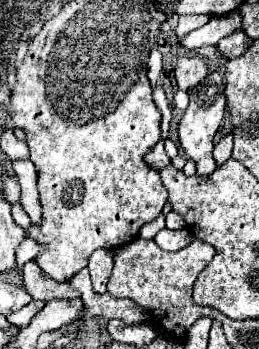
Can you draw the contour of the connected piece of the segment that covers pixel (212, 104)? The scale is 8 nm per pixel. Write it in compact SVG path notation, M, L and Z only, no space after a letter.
M211 72L207 74L207 78L203 82L199 82L197 86L193 86L189 90L191 102L189 108L185 110L181 122L179 122L179 142L181 148L185 150L187 158L191 158L197 164L197 174L207 176L217 168L217 162L213 160L213 138L215 132L221 126L223 114L225 114L225 84L223 84L223 76L219 72Z

